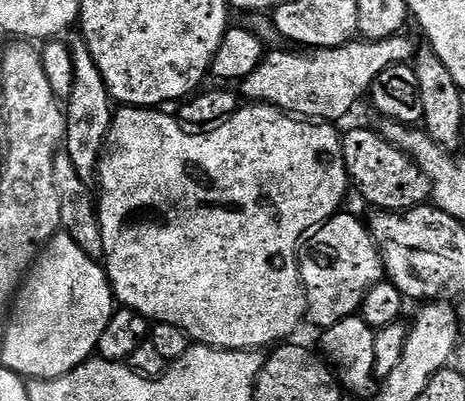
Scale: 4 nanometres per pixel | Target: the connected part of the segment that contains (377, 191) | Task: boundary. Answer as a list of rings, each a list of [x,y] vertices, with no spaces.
[[[373,128],[350,129],[341,134],[342,154],[349,180],[358,188],[358,193],[378,211],[401,213],[416,209],[428,197],[426,176],[420,167],[404,151],[388,143]]]

